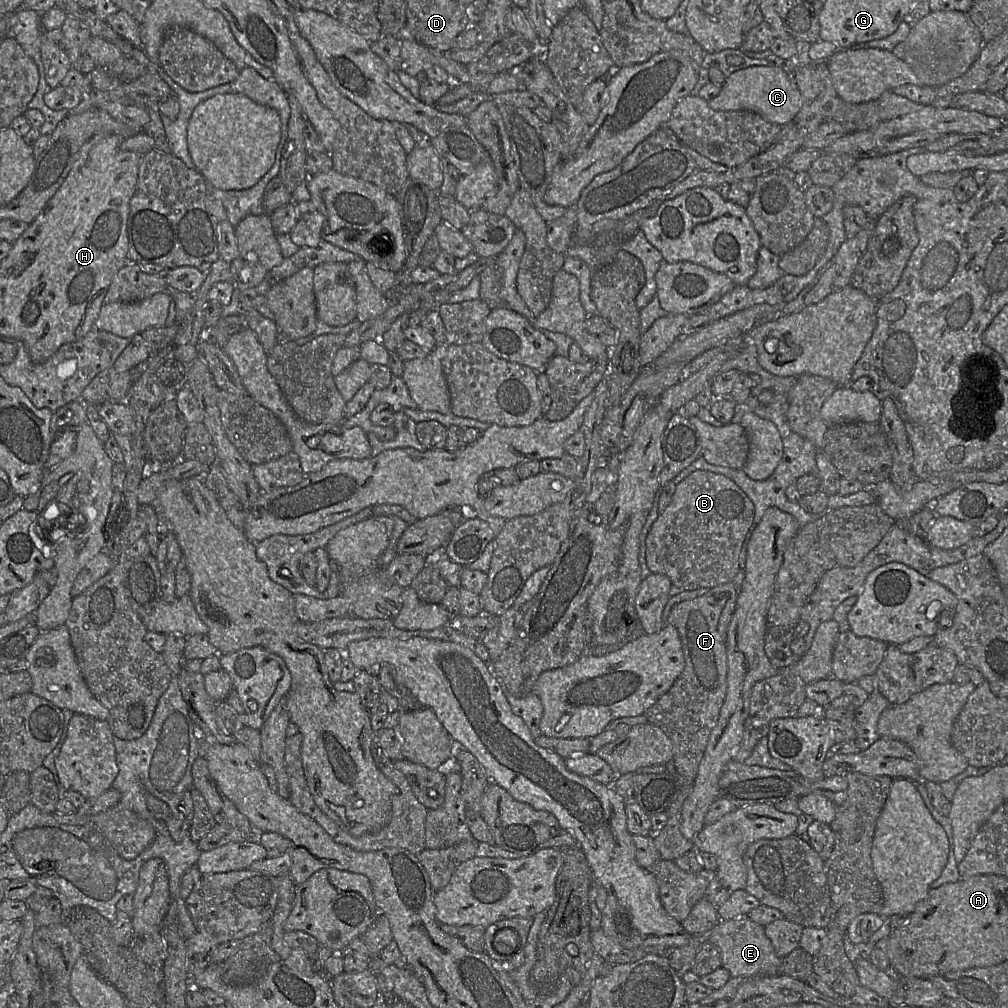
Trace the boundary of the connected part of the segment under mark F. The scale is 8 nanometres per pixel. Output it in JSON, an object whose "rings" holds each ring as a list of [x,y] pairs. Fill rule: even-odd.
{"rings":[[[731,582],[724,583],[710,588],[703,596],[676,604],[672,608],[667,620],[667,623],[673,625],[678,631],[684,654],[685,666],[671,688],[663,694],[654,705],[644,712],[648,722],[662,729],[670,738],[673,745],[672,762],[674,762],[677,773],[682,779],[682,786],[678,795],[666,810],[668,816],[666,825],[660,832],[653,833],[654,844],[661,859],[664,860],[675,861],[677,858],[695,848],[693,842],[687,840],[681,833],[681,812],[683,803],[693,786],[710,734],[717,724],[720,710],[726,697],[728,672],[726,634],[736,606],[736,598],[737,595],[734,585]]]}

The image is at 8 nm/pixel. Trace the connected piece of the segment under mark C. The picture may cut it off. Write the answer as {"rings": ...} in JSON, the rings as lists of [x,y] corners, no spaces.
{"rings":[[[772,65],[753,66],[733,72],[724,82],[720,93],[707,102],[714,110],[752,111],[782,126],[790,122],[800,110],[801,94],[788,70]]]}

